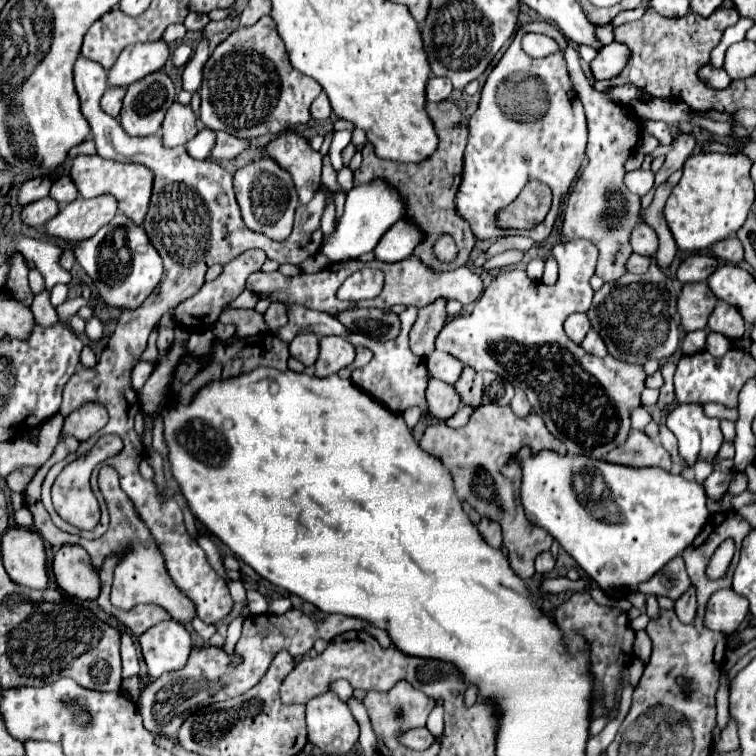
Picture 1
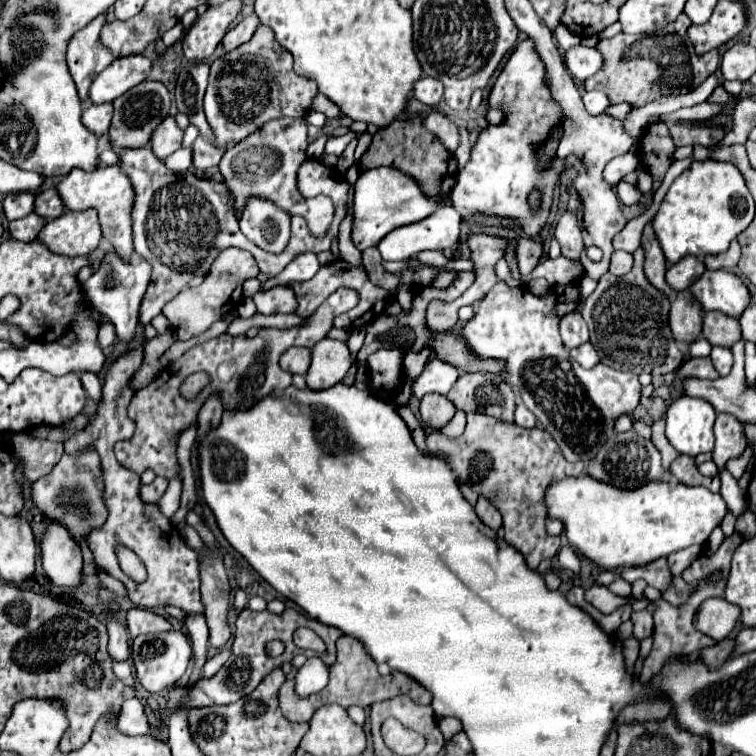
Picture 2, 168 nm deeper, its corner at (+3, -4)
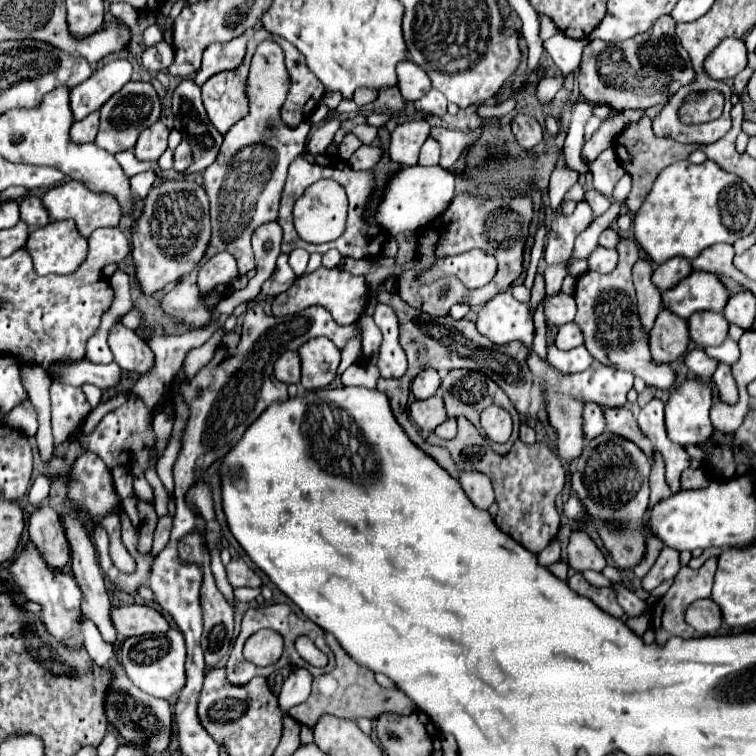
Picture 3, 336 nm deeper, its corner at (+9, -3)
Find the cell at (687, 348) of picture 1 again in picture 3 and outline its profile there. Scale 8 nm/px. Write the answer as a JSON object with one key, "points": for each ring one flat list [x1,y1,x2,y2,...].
{"points":[[730,337,722,345,718,345,718,347,706,347,706,353,710,357,722,361,722,363,728,363,728,365,732,365,738,359,738,355,740,355,738,343,734,339,730,339]]}

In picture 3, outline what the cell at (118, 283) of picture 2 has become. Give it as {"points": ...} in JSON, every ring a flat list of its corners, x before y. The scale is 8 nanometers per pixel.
{"points":[[114,323,108,335,108,345,114,353,114,361,130,373,146,375,154,367,154,353,136,331,126,329,122,323]]}

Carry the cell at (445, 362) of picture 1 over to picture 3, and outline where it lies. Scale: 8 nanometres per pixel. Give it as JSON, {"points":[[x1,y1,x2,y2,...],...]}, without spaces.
{"points":[[424,369,412,381,412,393,416,395,416,399,428,399,428,397,436,395,438,389,440,389,440,375,434,369]]}

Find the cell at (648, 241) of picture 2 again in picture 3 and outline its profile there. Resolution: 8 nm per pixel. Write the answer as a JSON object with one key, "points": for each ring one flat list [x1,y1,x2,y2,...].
{"points":[[646,259,636,261,634,265,634,287,638,295,638,319,642,323,642,331,648,333,662,311,662,299,658,287,652,283,652,267]]}

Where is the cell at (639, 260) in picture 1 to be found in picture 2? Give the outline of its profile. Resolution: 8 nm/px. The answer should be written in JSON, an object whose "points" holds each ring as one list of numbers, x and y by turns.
{"points":[[614,252,612,254,610,272,614,276,624,276,624,274,628,274,628,270,632,270,632,262,634,262,632,254,628,254,628,252]]}

